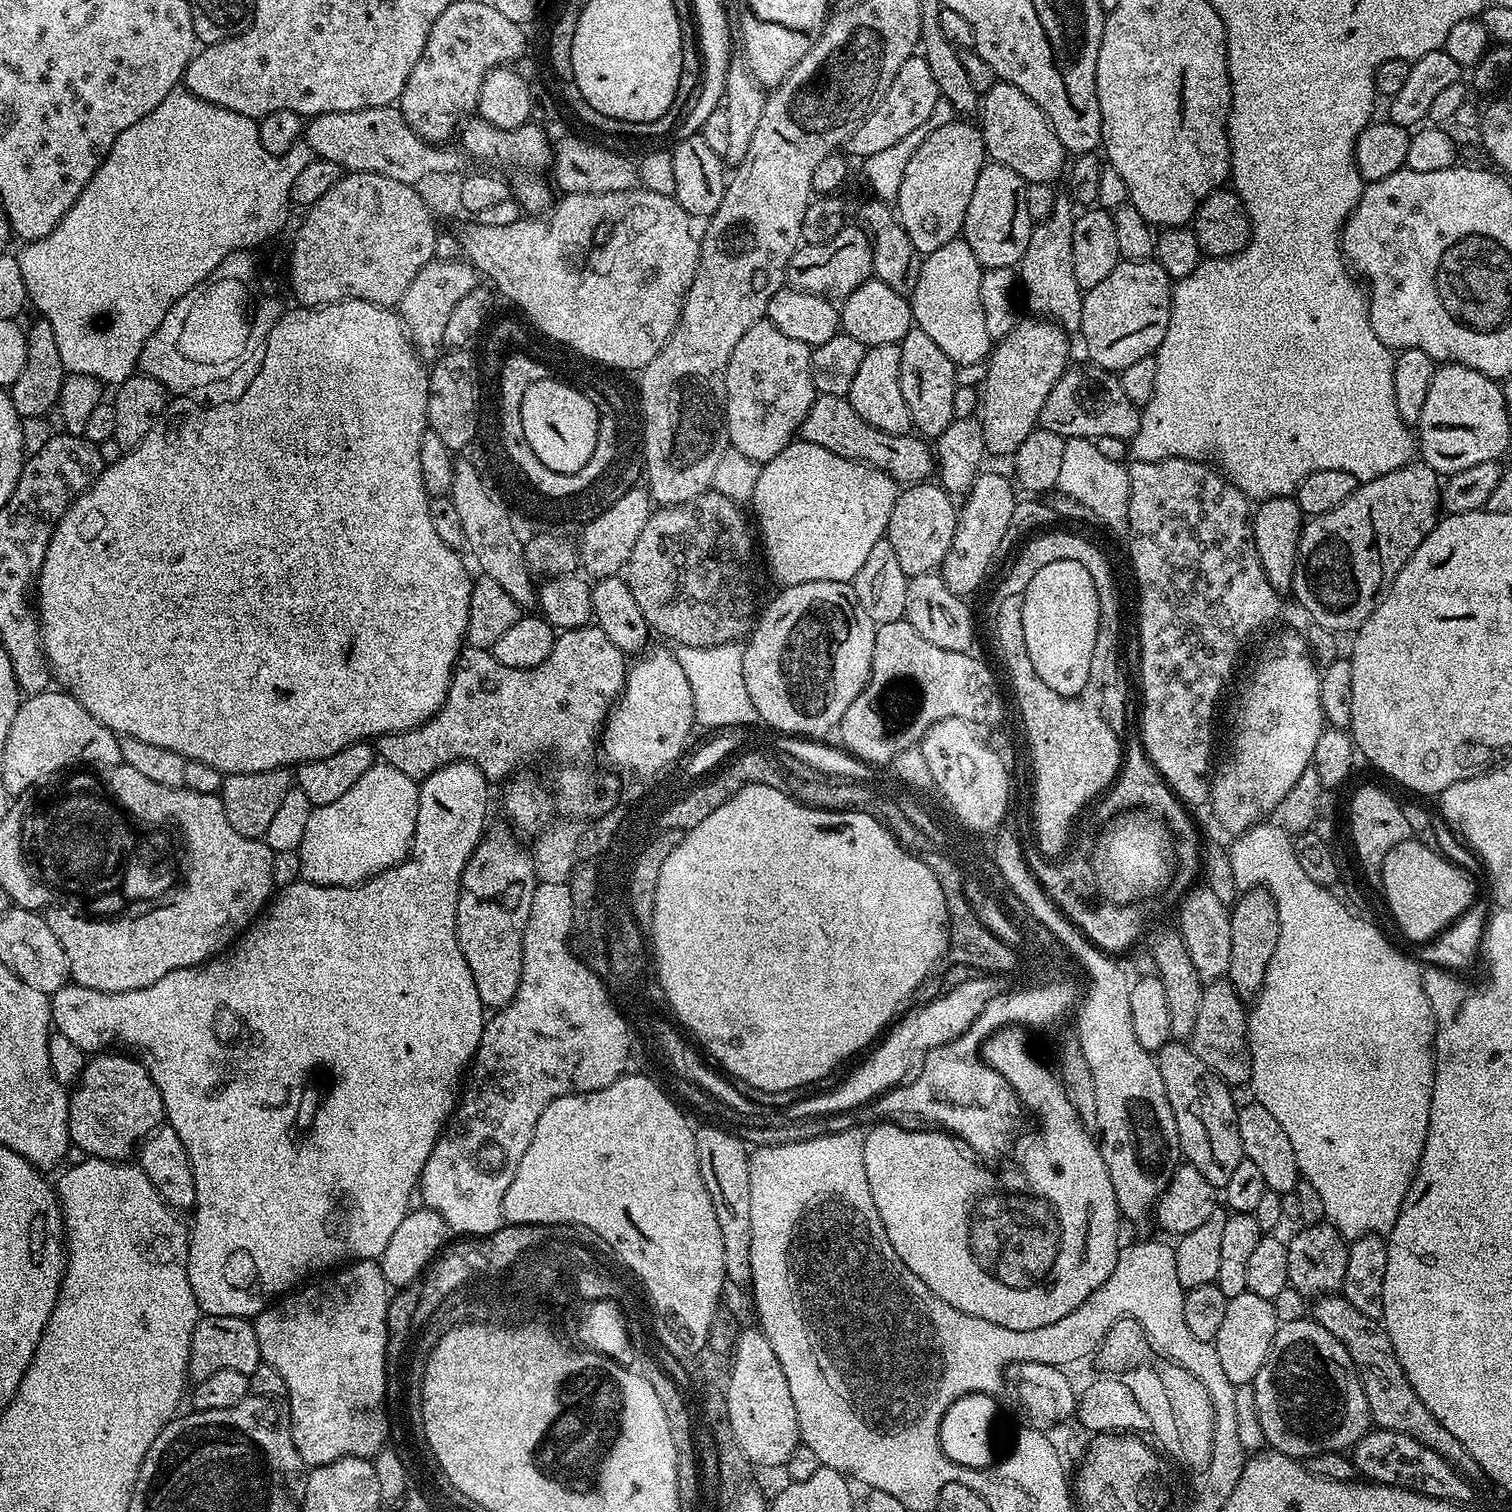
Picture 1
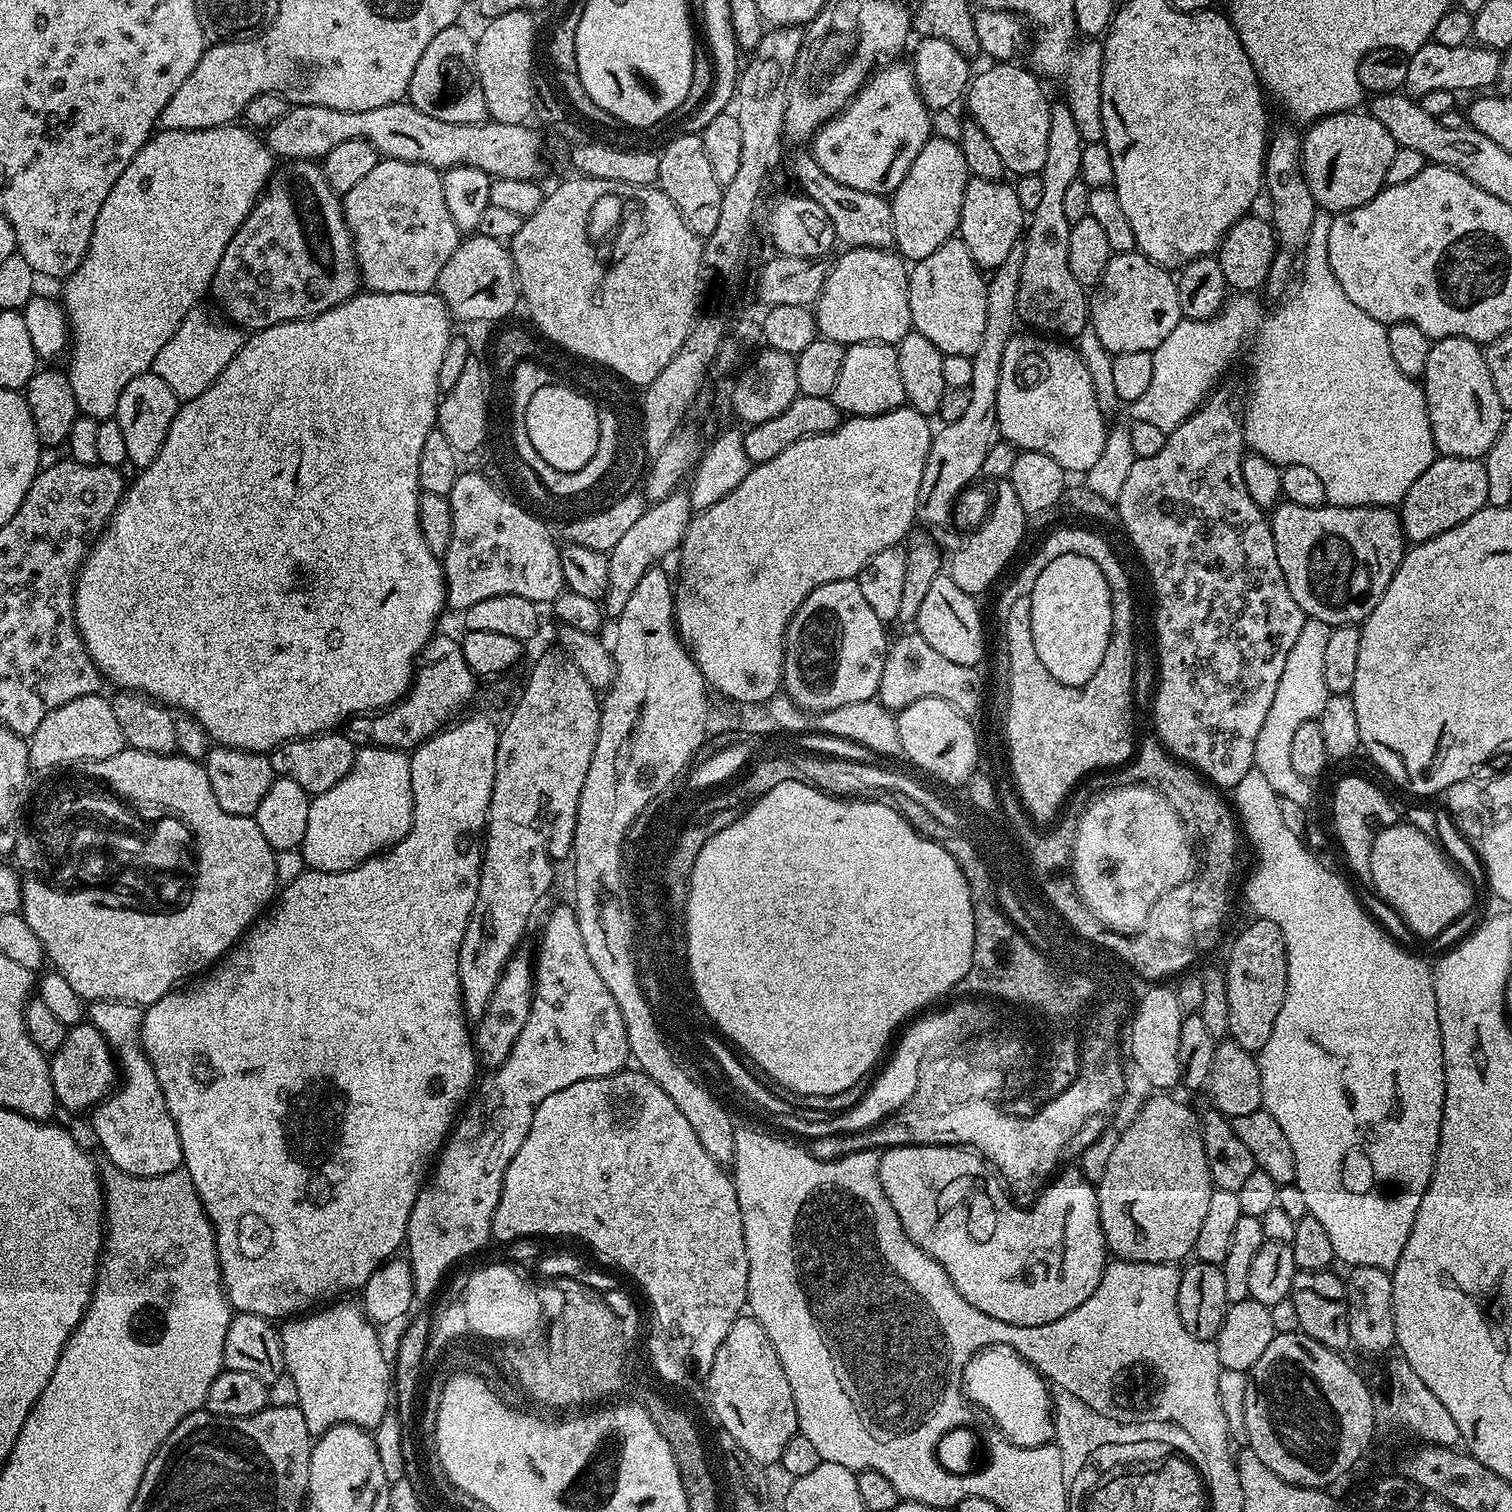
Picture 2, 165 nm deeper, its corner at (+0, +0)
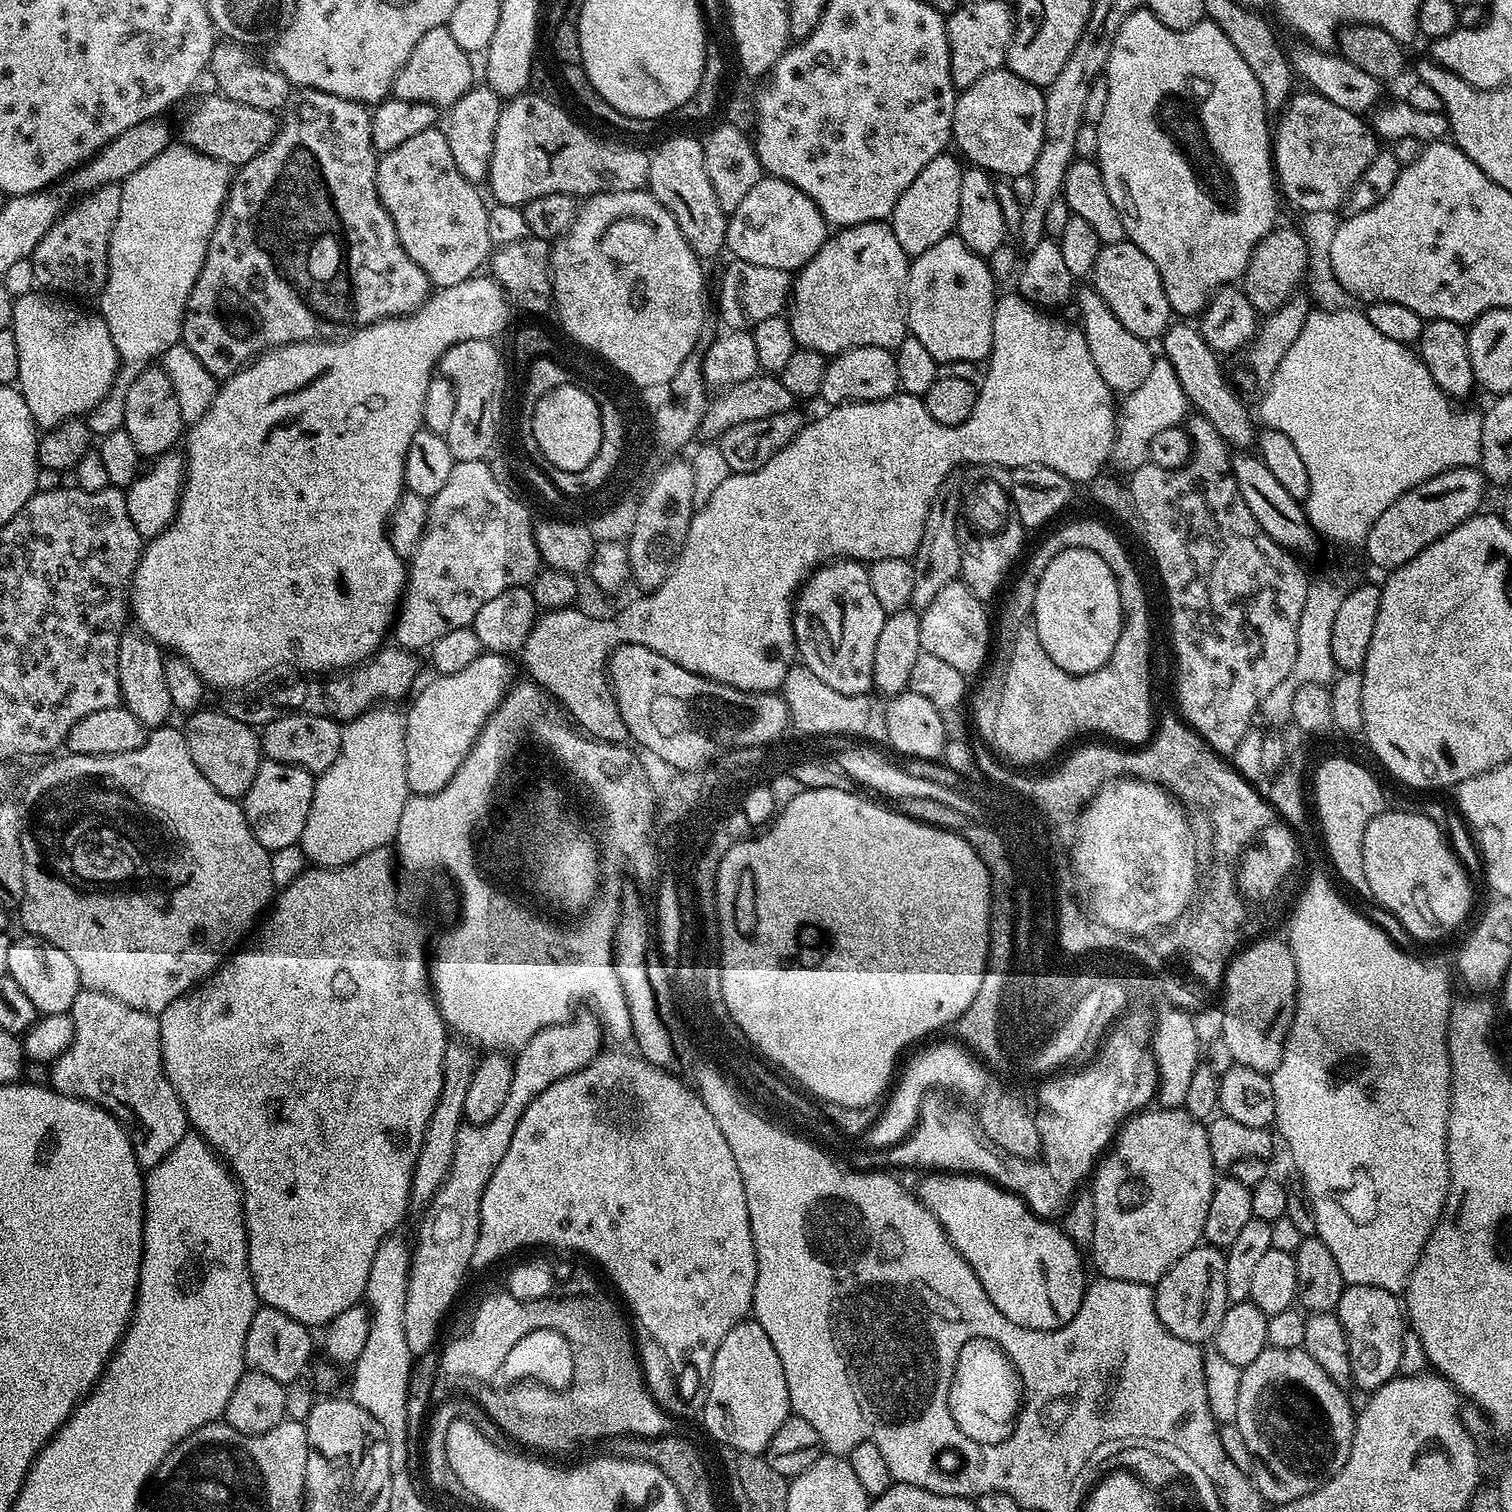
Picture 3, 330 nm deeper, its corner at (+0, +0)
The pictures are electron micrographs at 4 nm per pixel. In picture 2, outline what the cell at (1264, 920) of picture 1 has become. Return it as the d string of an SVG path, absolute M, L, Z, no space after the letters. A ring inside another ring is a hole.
M1253 919L1253 924L1248 924L1236 936L1236 941L1232 944L1232 949L1228 952L1228 968L1223 969L1224 981L1226 982L1226 998L1230 1002L1230 1026L1228 1027L1228 1036L1238 1046L1242 1046L1242 1050L1259 1054L1262 1046L1266 1046L1266 1042L1270 1039L1270 1030L1274 1030L1274 1018L1278 1018L1278 1010L1282 1010L1282 1002L1286 998L1286 978L1288 977L1288 955L1286 954L1286 946L1282 938L1282 930L1274 922Z

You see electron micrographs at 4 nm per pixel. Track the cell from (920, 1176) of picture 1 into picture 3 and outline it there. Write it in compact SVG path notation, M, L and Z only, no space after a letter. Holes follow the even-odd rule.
M951 1172L925 1176L928 1177L920 1184L919 1200L928 1207L930 1214L934 1214L934 1218L940 1223L942 1230L948 1235L949 1242L958 1250L958 1254L962 1254L962 1258L966 1258L966 1262L974 1270L974 1274L978 1274L978 1282L982 1282L982 1290L986 1290L990 1302L994 1302L994 1306L998 1306L998 1310L1002 1314L1006 1314L1006 1318L1010 1318L1010 1322L1014 1322L1014 1326L1049 1332L1055 1328L1066 1326L1066 1322L1070 1322L1070 1318L1074 1318L1074 1314L1078 1314L1078 1306L1082 1306L1082 1298L1086 1287L1086 1279L1084 1280L1084 1264L1086 1268L1086 1260L1085 1257L1084 1260L1080 1257L1081 1249L1067 1236L1059 1223L1034 1215L1021 1197L1014 1195L1012 1192L1004 1191L1000 1185L993 1184L991 1180L985 1177L971 1174L953 1174Z

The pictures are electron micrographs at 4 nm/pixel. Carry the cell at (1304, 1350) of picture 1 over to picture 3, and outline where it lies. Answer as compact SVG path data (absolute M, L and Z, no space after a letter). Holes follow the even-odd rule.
M1266 1347L1254 1362L1250 1362L1242 1370L1242 1382L1238 1386L1238 1414L1234 1423L1246 1438L1246 1446L1250 1457L1250 1472L1261 1496L1269 1505L1294 1502L1294 1498L1302 1498L1318 1486L1322 1486L1350 1458L1350 1450L1356 1433L1357 1409L1352 1409L1348 1401L1349 1393L1338 1387L1310 1358L1303 1348L1294 1350L1278 1350Z

